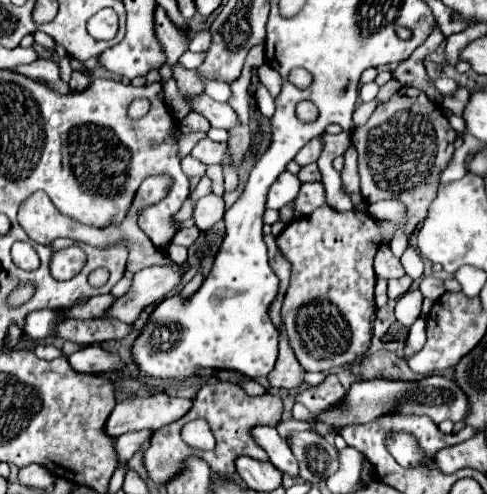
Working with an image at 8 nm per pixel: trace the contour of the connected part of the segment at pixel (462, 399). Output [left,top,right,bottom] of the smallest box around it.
[292,375,470,429]

